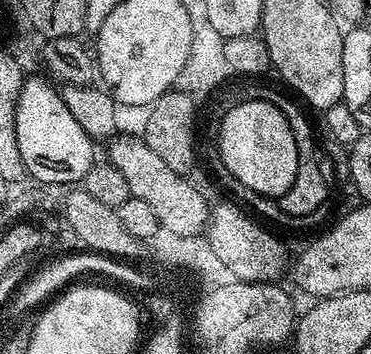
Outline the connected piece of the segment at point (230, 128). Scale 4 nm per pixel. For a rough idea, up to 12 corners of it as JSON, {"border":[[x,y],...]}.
{"border":[[241,103],[222,117],[219,162],[277,200],[299,168],[279,108]]}

